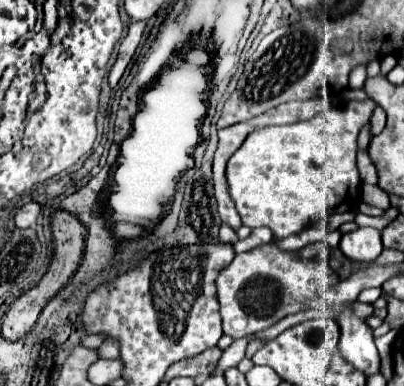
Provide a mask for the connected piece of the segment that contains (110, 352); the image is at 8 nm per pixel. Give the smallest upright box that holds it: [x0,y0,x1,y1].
[99,339,119,359]

